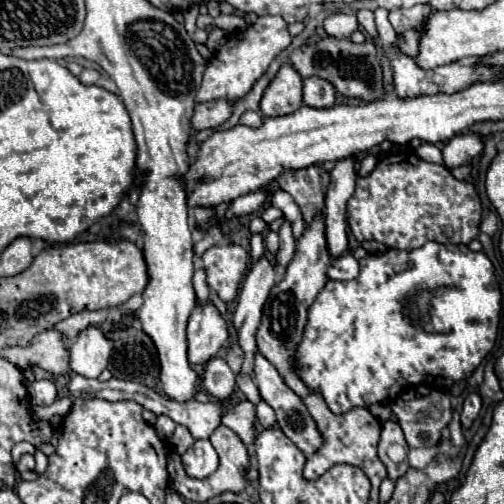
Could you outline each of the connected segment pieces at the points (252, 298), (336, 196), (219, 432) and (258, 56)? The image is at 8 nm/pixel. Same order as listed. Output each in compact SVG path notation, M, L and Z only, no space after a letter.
M264 256L258 264L254 264L240 288L238 304L234 310L234 328L238 332L240 348L244 350L244 364L240 374L250 374L254 370L254 356L258 352L256 346L256 332L262 320L262 310L266 304L266 298L270 290L276 284L276 272L274 266Z
M350 156L338 160L330 170L330 186L326 190L326 242L334 258L338 258L348 248L346 236L346 204L354 194L356 184L356 160Z
M218 426L214 430L212 438L212 446L216 448L218 456L220 456L220 466L214 474L210 474L208 478L202 480L190 480L190 476L184 472L181 458L174 452L168 452L168 474L170 474L170 488L174 488L180 496L184 496L186 500L194 500L194 502L206 502L222 492L242 492L246 488L246 468L248 468L248 450L246 446L238 440L238 436L226 428L226 426Z
M262 16L246 30L238 32L238 40L232 38L228 44L218 48L214 56L208 60L204 70L202 86L196 94L196 102L212 102L218 98L226 98L228 102L236 102L250 92L256 80L268 70L270 62L290 46L292 36L288 34L288 24L282 16Z

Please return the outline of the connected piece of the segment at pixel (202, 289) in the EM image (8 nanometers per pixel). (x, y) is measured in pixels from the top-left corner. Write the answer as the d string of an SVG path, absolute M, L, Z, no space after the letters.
M204 270L194 272L194 290L196 290L196 302L206 304L208 302L208 284L206 284L206 274Z

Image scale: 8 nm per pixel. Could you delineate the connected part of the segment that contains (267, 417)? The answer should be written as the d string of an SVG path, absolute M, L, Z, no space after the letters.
M260 402L256 406L256 418L260 422L262 428L272 428L276 424L276 416L274 416L274 410L266 404L266 402Z

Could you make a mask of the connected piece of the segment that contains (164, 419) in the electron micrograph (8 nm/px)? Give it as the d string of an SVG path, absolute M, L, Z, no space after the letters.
M158 416L158 420L156 420L154 428L156 428L156 434L158 434L162 440L166 440L166 442L168 442L168 440L172 438L172 434L174 434L176 424L174 424L168 416Z

